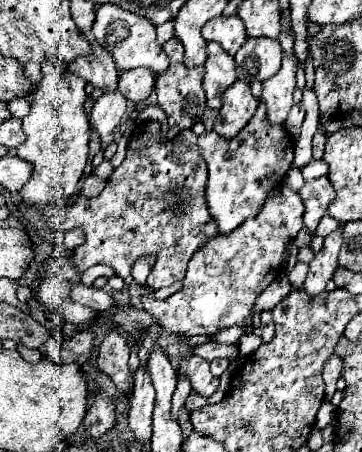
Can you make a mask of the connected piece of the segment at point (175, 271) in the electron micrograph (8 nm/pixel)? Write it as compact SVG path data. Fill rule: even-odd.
M158 120L136 122L134 132L128 142L126 158L106 180L106 188L100 192L100 196L96 196L96 198L78 196L74 204L62 208L68 230L80 228L84 232L84 244L76 246L76 250L74 250L74 264L76 264L78 272L84 272L86 268L90 268L94 264L106 264L106 266L114 268L120 278L126 278L126 276L130 276L132 266L140 256L152 254L152 256L156 256L156 262L148 276L148 288L158 290L158 288L172 286L174 282L182 280L192 254L200 246L204 246L204 242L208 242L210 238L214 238L218 234L216 222L212 222L212 218L208 214L206 198L204 198L206 178L208 178L206 162L198 152L196 134L192 130L184 130L174 140L162 142L162 132L160 132Z

